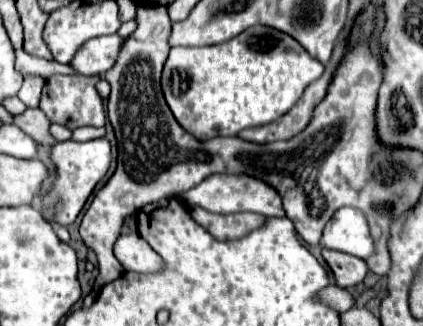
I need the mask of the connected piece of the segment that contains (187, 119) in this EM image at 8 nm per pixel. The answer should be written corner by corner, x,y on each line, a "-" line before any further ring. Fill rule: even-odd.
252,26
222,44
172,48
162,72
162,92
180,126
198,140
210,140
216,136
236,136
244,128
278,120
300,100
304,88
312,80
318,80
322,72
324,64
312,58
292,36
268,26

